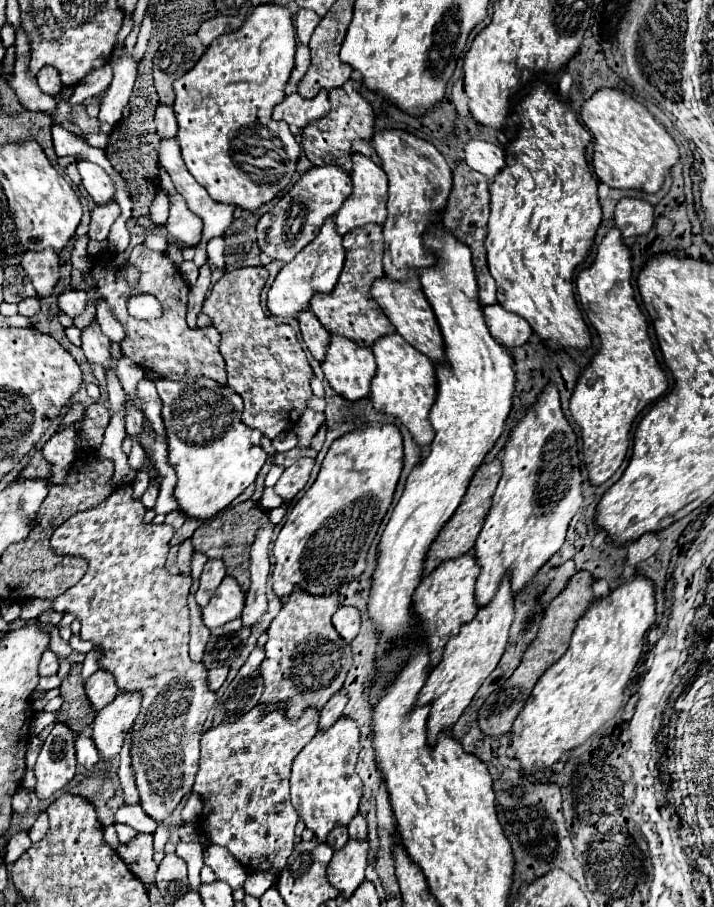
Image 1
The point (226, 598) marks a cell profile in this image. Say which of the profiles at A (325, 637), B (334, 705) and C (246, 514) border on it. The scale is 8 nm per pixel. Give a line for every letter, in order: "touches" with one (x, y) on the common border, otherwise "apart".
A: apart
B: apart
C: touches (237, 582)

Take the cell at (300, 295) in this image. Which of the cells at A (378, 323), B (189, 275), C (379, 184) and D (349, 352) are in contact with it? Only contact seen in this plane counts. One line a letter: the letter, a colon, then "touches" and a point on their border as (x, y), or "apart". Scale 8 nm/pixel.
A: touches (338, 278)
B: apart
C: touches (335, 228)
D: apart

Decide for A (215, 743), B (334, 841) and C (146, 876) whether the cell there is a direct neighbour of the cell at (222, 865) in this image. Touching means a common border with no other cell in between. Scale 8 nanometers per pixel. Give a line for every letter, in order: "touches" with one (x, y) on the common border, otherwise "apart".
A: touches (229, 852)
B: apart
C: apart

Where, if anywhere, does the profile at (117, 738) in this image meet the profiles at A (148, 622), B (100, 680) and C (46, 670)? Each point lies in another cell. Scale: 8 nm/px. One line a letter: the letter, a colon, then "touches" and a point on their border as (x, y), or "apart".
A: touches (140, 704)
B: touches (109, 703)
C: apart

